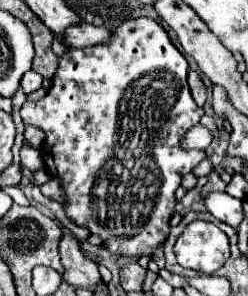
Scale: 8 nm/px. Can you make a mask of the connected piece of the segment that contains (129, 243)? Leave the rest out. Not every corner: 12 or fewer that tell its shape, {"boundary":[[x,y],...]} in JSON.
{"boundary":[[153,18],[67,48],[25,124],[67,216],[169,234],[203,108]]}

